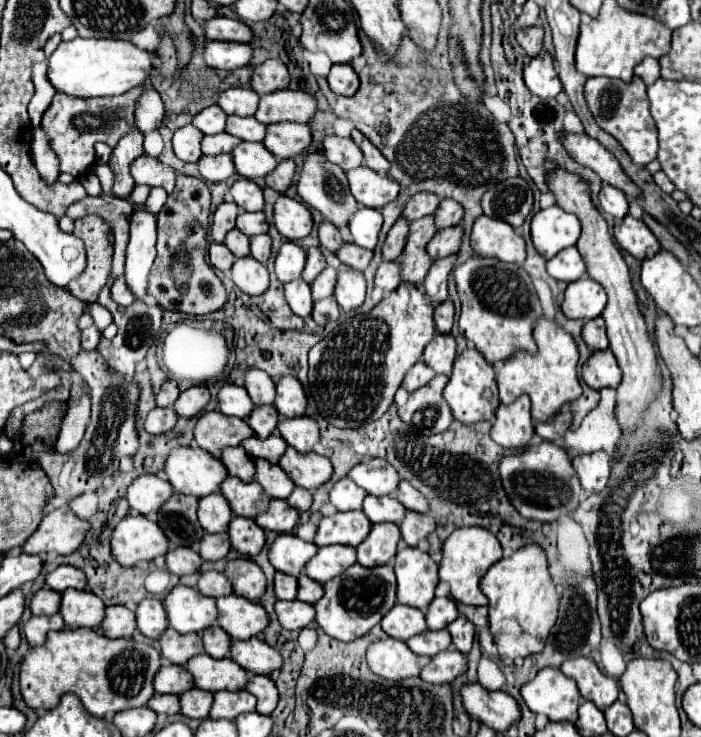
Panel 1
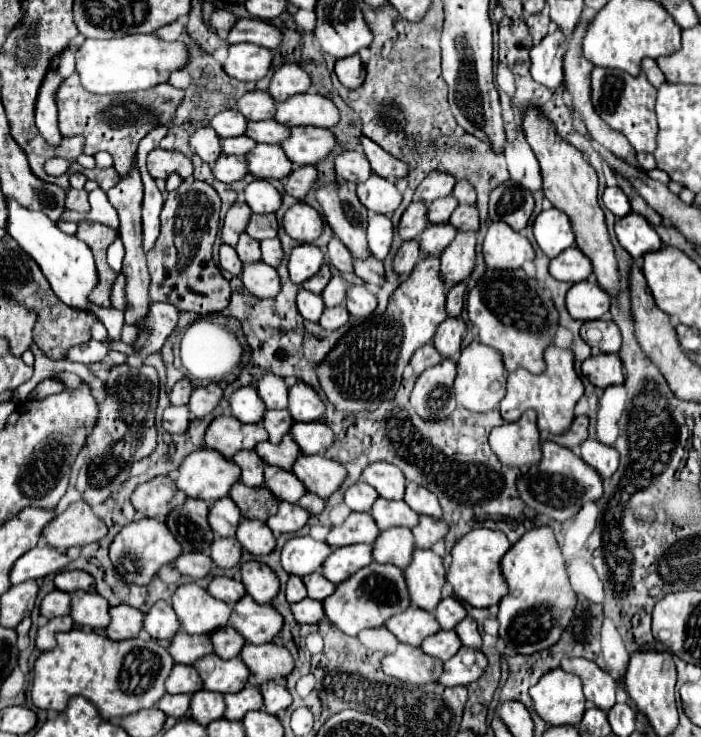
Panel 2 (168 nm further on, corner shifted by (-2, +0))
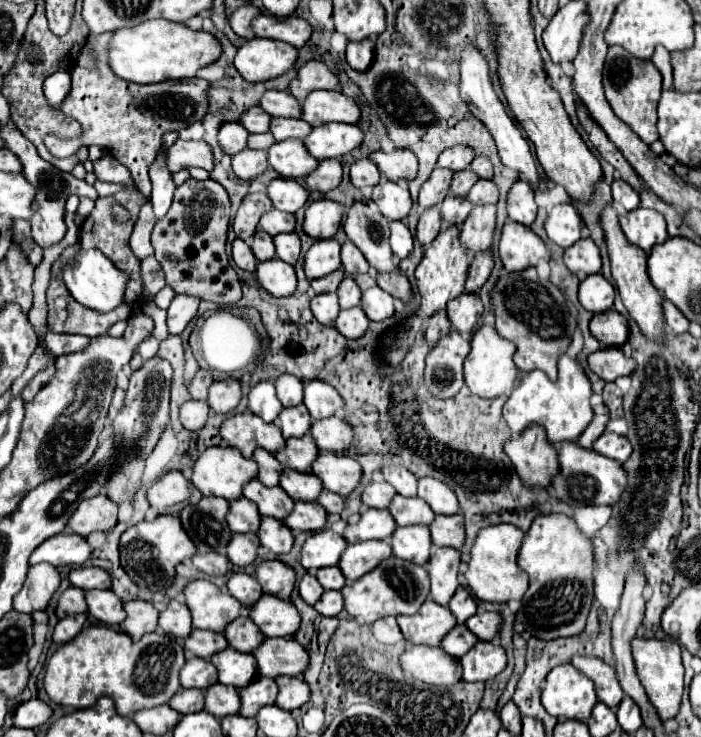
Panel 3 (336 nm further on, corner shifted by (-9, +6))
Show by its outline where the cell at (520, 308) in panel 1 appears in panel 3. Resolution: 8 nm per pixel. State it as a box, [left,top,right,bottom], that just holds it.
[490,268,576,380]

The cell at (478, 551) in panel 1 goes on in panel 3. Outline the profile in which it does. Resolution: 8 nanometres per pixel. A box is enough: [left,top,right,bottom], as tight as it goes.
[464,524,528,602]

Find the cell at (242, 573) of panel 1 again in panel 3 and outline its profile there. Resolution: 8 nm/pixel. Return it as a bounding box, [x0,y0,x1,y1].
[256,560,294,600]

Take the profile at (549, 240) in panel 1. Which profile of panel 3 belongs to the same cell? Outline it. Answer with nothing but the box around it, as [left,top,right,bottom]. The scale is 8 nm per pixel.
[544,204,580,248]

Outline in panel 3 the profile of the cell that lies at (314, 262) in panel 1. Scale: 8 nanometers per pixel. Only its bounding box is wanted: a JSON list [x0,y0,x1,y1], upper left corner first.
[310,268,344,294]

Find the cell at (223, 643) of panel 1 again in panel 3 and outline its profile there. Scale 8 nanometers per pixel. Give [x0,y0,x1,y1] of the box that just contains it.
[224,616,264,652]

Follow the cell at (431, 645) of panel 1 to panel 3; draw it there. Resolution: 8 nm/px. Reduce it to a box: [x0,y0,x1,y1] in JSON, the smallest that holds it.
[440,624,478,658]

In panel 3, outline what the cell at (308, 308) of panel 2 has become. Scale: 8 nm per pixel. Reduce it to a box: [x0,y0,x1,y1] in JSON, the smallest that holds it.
[310,292,340,324]

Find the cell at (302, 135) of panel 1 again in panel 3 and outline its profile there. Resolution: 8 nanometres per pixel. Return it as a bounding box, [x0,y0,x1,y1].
[304,122,364,160]

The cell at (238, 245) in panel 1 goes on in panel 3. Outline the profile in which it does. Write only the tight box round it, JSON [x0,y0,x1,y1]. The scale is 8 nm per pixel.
[248,228,276,260]

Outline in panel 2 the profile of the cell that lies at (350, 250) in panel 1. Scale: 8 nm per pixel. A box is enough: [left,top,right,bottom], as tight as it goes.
[355,258,385,286]

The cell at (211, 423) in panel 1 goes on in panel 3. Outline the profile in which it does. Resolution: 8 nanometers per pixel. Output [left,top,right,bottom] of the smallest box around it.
[220,412,286,458]

